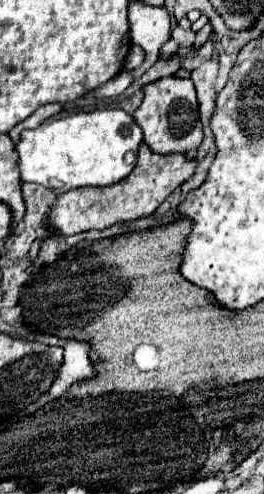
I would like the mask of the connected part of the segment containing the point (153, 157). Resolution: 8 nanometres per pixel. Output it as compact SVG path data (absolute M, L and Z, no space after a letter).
M140 144L138 162L126 180L114 186L82 187L60 194L46 214L46 228L56 236L74 236L88 230L104 230L118 222L132 222L142 216L152 216L152 212L186 180L192 178L196 170L196 160L182 154L154 154L146 144Z

